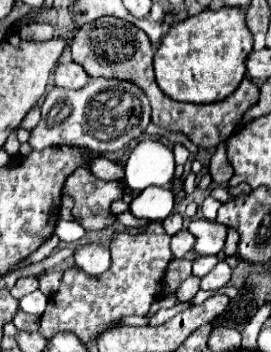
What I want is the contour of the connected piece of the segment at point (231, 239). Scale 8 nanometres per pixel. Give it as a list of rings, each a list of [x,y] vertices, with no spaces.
[[[230,228],[230,230],[228,230],[228,238],[226,238],[226,244],[224,244],[224,250],[222,250],[222,252],[224,252],[226,256],[232,256],[232,254],[236,254],[238,240],[240,240],[238,232],[236,232],[234,228]]]

